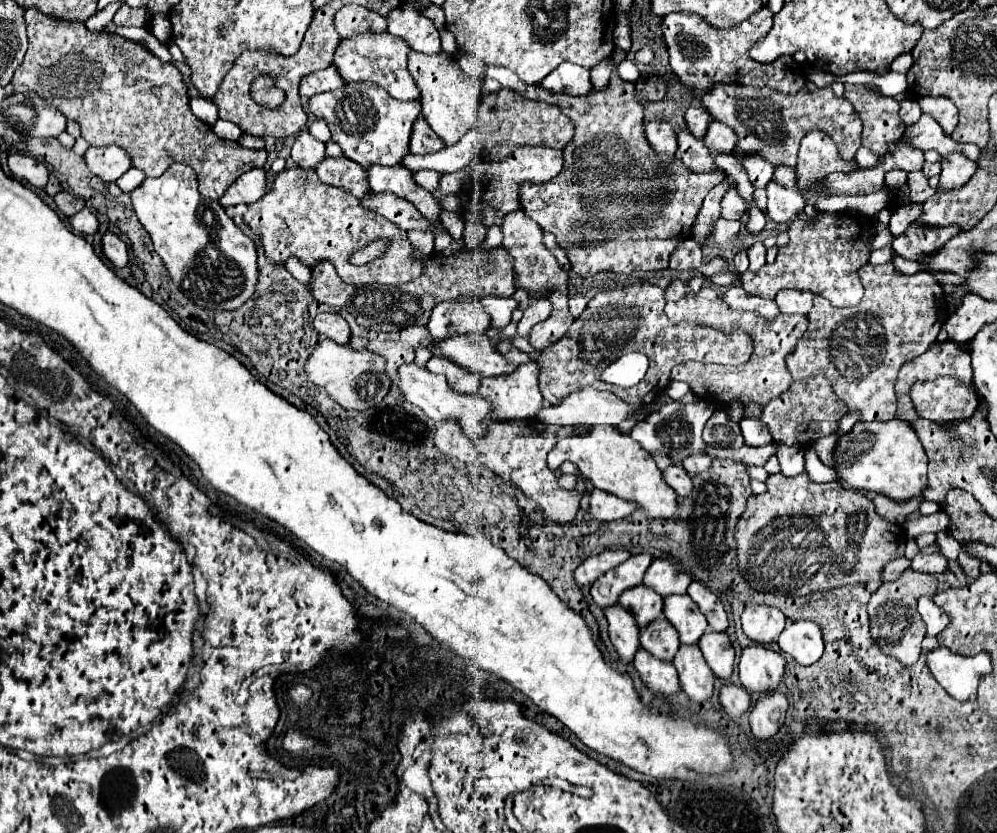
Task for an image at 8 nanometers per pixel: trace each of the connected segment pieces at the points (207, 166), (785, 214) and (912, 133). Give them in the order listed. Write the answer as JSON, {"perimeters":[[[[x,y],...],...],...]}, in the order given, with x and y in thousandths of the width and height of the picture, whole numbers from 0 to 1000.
{"perimeters":[[[[152,66],[150,73],[150,119],[54,119],[54,128],[58,128],[70,145],[76,145],[80,150],[82,164],[90,174],[94,176],[118,174],[126,179],[128,186],[132,188],[134,200],[142,203],[146,212],[162,210],[173,196],[191,198],[199,210],[201,232],[209,241],[221,239],[227,232],[227,227],[239,215],[239,210],[255,200],[265,200],[267,196],[265,179],[245,179],[239,169],[225,169],[213,157],[211,150],[195,140],[189,126],[189,107],[181,85],[173,76],[160,73],[156,66]]],[[[776,217],[770,220],[770,258],[774,265],[794,268],[806,253],[806,236],[798,229],[788,229]]],[[[925,138],[919,150],[911,152],[907,167],[909,167],[909,172],[917,172],[917,176],[925,176],[927,181],[939,179],[945,188],[949,188],[957,181],[963,181],[971,191],[979,193],[983,186],[983,179],[979,174],[963,174],[957,167],[953,167],[947,160],[947,155],[937,143],[933,143],[933,138]]]]}

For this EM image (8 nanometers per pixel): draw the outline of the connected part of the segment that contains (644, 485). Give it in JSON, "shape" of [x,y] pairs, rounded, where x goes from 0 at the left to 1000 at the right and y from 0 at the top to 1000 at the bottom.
{"shape":[[[614,510],[592,513],[592,520],[586,525],[574,522],[562,527],[550,544],[550,561],[558,565],[566,553],[580,558],[582,568],[588,570],[598,587],[638,604],[654,623],[676,623],[680,616],[680,597],[664,575],[664,565],[658,561],[656,549]]]}

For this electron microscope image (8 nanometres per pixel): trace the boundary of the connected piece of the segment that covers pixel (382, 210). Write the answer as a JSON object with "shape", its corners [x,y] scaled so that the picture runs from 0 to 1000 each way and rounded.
{"shape":[[[387,229],[387,232],[371,232],[361,241],[363,248],[385,258],[389,265],[393,265],[395,270],[399,270],[405,277],[411,275],[431,275],[431,268],[427,268],[427,263],[423,263],[421,253],[407,239]]]}

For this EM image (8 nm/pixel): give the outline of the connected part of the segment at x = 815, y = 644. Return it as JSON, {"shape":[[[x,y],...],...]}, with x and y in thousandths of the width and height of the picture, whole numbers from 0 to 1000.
{"shape":[[[796,745],[782,760],[780,777],[798,796],[814,798],[826,784],[822,753],[814,745]]]}

